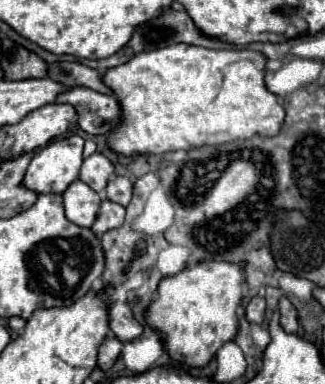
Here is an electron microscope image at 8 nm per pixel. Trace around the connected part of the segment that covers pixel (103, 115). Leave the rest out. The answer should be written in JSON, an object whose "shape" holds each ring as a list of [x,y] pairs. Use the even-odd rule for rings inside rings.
{"shape":[[[88,87],[62,91],[58,103],[70,103],[78,111],[78,125],[90,135],[106,135],[120,121],[120,105],[114,95],[102,95]]]}

